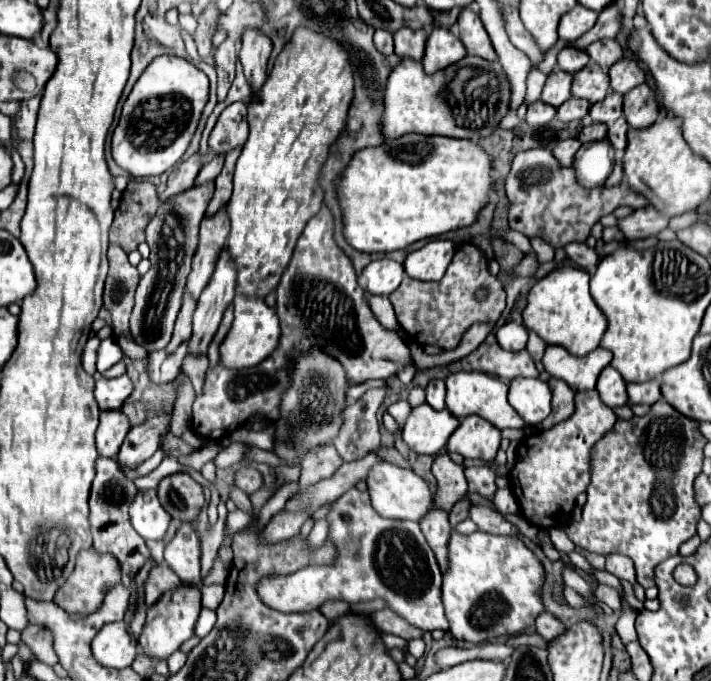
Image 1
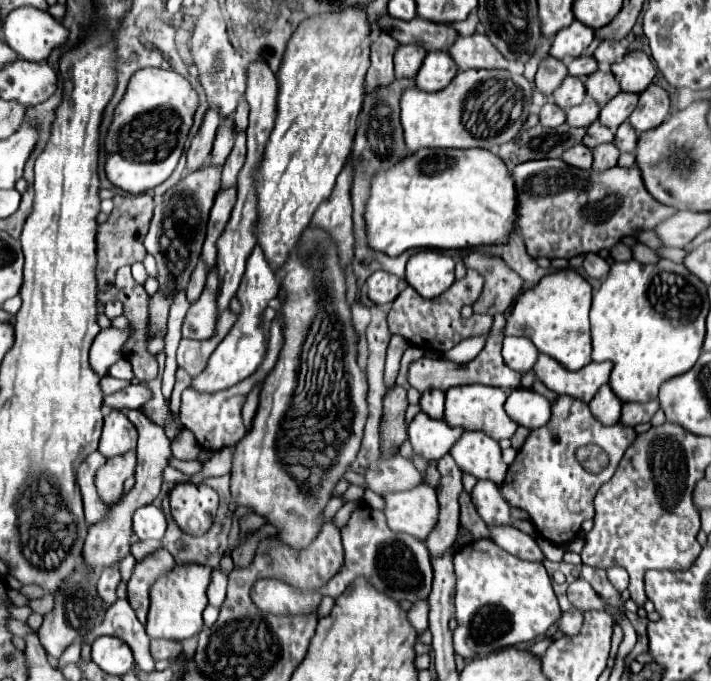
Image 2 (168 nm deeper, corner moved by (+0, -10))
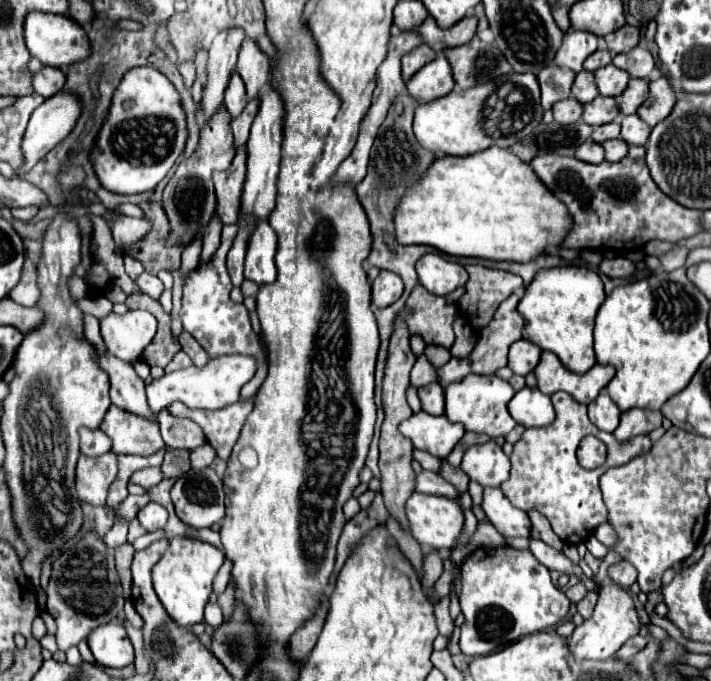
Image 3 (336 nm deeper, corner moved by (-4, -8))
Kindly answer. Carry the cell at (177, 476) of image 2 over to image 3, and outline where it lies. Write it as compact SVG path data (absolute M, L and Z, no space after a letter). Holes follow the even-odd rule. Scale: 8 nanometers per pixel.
M142 468L142 470L136 470L136 472L130 476L130 482L132 482L132 484L138 484L138 486L142 486L142 488L152 488L152 486L156 486L160 480L162 480L160 468Z

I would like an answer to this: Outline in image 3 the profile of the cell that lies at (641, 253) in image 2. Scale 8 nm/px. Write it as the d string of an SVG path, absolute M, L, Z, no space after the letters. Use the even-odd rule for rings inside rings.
M682 246L682 248L676 248L676 250L660 256L662 268L664 268L664 270L676 270L676 268L684 266L684 264L686 264L686 258L688 258L688 252L690 252L690 250Z

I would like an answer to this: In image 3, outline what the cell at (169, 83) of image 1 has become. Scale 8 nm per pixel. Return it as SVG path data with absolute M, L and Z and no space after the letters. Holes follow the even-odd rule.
M138 66L124 74L120 86L114 92L112 106L108 112L106 122L102 124L98 138L90 150L90 162L94 166L94 172L100 180L100 184L116 194L140 194L154 190L154 186L168 174L174 160L180 156L186 144L186 116L180 104L180 96L174 88L174 84L160 74L158 70L150 66Z

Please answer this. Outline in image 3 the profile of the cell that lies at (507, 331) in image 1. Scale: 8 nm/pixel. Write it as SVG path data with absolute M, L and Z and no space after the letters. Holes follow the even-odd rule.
M518 340L510 346L510 354L508 354L508 368L514 374L526 376L528 372L532 372L540 360L542 348L538 348L536 344L528 342L528 340Z

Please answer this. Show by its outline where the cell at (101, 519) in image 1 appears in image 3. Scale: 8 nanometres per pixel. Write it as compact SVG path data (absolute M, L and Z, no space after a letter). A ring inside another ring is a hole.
M80 428L80 452L86 456L100 456L110 452L110 438L100 428Z

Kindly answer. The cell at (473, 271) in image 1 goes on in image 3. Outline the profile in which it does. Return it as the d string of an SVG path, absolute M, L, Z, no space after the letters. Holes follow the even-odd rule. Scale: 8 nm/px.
M416 286L410 294L406 308L412 308L412 316L408 316L410 334L420 332L426 344L438 344L444 348L452 348L454 332L452 322L458 314L454 304L448 304L446 298L430 294L424 286Z

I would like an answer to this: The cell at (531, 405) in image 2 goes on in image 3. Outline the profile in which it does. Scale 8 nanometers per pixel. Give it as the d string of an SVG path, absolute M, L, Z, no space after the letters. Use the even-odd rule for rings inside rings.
M526 386L520 392L516 392L516 396L508 402L508 412L524 428L546 426L546 424L554 422L552 402L538 388Z

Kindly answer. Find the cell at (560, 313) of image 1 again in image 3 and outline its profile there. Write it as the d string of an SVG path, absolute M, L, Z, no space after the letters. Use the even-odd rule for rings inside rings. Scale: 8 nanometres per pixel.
M562 266L540 270L526 294L522 304L518 304L518 312L524 318L524 338L540 346L542 350L550 350L558 354L560 362L578 374L590 370L596 364L594 348L592 348L592 330L594 330L596 312L606 300L604 284L600 276L586 266Z

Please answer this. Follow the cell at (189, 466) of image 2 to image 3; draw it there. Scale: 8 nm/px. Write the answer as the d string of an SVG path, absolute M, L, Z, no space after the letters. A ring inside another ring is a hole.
M114 404L108 408L100 428L112 438L112 450L116 454L150 456L164 446L158 420L124 412Z

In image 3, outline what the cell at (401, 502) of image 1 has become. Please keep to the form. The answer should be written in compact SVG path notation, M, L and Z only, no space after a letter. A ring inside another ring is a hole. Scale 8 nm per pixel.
M414 492L410 500L406 502L406 516L410 520L410 532L418 540L420 546L432 548L432 550L450 550L458 544L462 530L464 530L464 512L458 506L458 502L442 496L432 494L418 494Z

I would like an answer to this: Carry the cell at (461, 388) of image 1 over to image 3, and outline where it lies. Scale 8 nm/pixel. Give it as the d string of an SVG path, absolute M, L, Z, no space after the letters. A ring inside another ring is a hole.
M468 374L460 382L446 386L444 392L446 392L446 410L444 410L446 418L450 422L462 424L470 432L488 434L490 438L498 438L498 436L506 436L516 426L516 420L510 416L510 412L506 408L508 400L516 392L506 380L500 380L498 376Z

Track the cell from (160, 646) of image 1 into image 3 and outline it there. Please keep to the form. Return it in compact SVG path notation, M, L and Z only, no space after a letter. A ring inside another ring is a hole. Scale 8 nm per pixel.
M188 536L170 538L170 546L166 554L152 568L152 582L160 602L164 604L172 620L176 620L180 626L186 628L204 620L204 608L212 594L212 580L218 568L222 566L222 562L224 562L224 552L208 542Z

